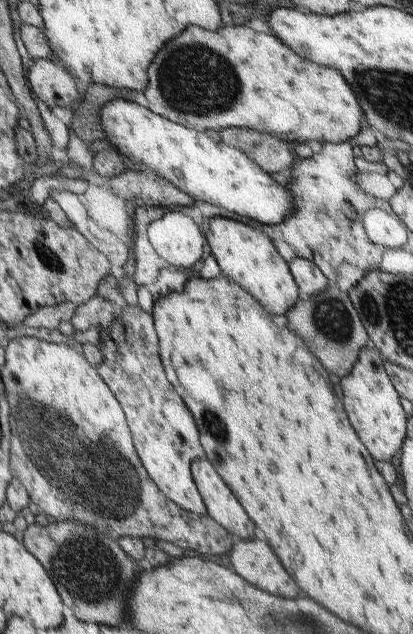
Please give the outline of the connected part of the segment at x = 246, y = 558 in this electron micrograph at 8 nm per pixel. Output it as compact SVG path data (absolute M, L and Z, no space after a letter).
M237 540L228 554L233 572L245 576L249 584L257 584L257 588L265 588L265 592L273 592L273 596L295 598L299 588L291 580L291 576L283 570L267 542L263 540Z

